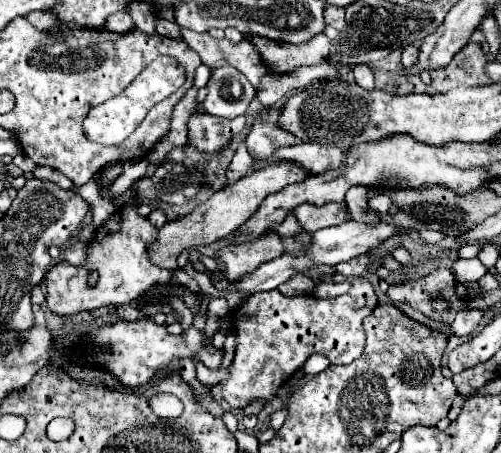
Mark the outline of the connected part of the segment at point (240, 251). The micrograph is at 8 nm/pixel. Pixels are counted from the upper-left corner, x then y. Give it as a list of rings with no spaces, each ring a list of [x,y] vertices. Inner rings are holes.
[[[267,232],[265,236],[251,242],[223,246],[221,250],[217,250],[217,256],[225,264],[225,272],[221,278],[237,280],[239,276],[259,268],[259,264],[275,260],[283,252],[285,252],[285,246],[277,232]]]

